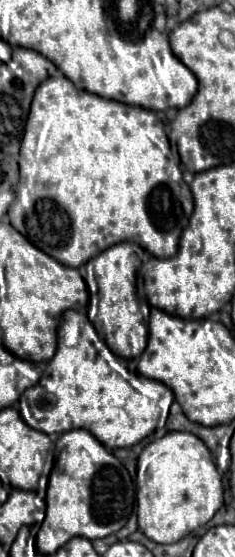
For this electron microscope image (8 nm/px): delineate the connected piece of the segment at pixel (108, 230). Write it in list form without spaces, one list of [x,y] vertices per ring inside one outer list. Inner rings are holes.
[[[49,77],[35,91],[21,141],[21,183],[17,189],[17,201],[25,209],[21,233],[37,249],[67,267],[79,267],[125,239],[141,243],[155,257],[169,259],[177,253],[179,237],[187,227],[193,207],[180,164],[171,158],[163,123],[153,111],[103,99],[87,91],[79,93],[67,77]],[[35,181],[47,181],[49,185],[37,187]]]

